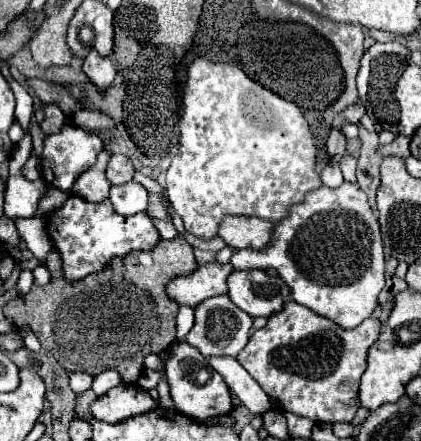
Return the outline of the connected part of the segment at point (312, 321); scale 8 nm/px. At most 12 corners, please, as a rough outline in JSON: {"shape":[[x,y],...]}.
{"shape":[[290,300],[236,356],[282,412],[352,422],[368,348]]}

